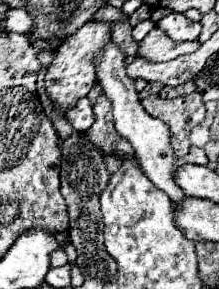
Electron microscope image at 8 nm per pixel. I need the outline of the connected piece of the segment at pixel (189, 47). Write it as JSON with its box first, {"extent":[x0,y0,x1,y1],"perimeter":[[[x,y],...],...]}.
{"extent":[137,26,199,62],"perimeter":[[[155,26],[141,42],[137,56],[147,58],[149,62],[167,62],[183,54],[191,54],[195,48],[199,48],[199,42],[171,42],[171,38],[163,36],[163,32]]]}

